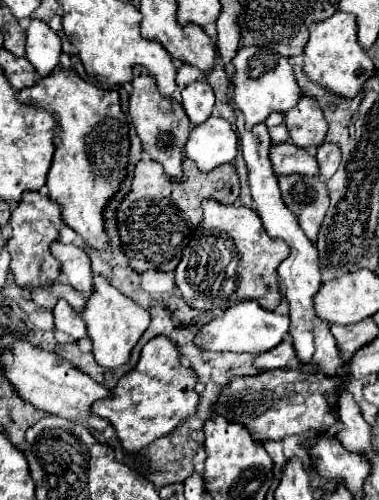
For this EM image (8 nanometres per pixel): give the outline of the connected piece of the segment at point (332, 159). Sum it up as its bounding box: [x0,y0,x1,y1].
[316,142,342,180]

